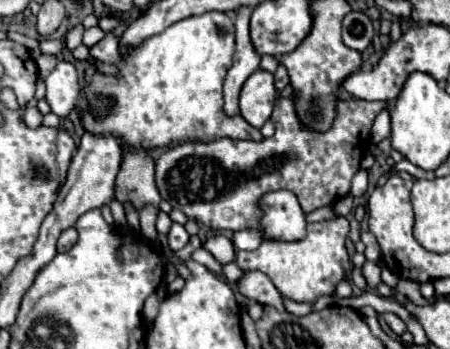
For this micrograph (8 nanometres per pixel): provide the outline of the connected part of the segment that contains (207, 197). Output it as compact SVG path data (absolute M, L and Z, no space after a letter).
M279 97L273 107L273 123L275 123L275 135L269 139L263 139L261 143L255 141L237 141L237 139L215 139L215 141L189 141L181 143L177 147L171 147L161 153L159 157L159 189L161 197L167 199L175 209L181 209L187 217L211 227L211 229L223 229L223 231L241 231L241 229L253 229L259 225L259 219L263 215L261 211L261 197L269 191L277 189L289 189L297 195L301 207L305 213L311 213L313 209L319 209L321 205L329 205L339 201L341 197L349 195L351 179L359 171L359 161L365 155L365 149L369 145L369 131L373 125L373 119L385 109L383 101L339 101L337 103L337 119L333 127L327 133L313 133L301 127L297 121L297 113L291 99Z

